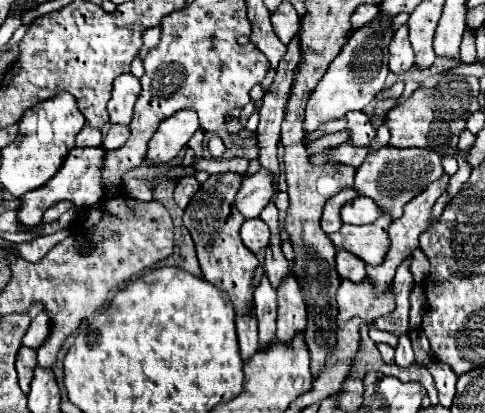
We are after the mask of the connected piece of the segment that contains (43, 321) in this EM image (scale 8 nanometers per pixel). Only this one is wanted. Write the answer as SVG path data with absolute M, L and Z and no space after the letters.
M40 313L38 317L32 319L32 323L30 323L30 327L28 327L26 335L24 335L22 345L24 345L24 347L38 349L38 347L44 343L44 339L48 337L48 329L50 329L50 325L48 325L48 317L46 317L44 313Z

